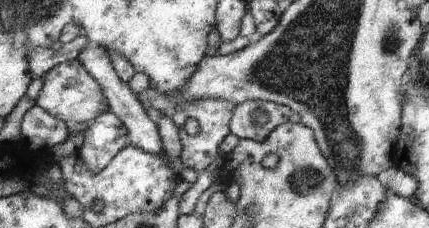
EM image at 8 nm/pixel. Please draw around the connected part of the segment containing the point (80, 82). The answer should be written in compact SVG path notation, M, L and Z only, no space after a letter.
M77 59L56 65L44 74L43 88L39 92L36 105L48 114L67 124L86 123L94 120L100 113L109 112L99 84L87 73L84 65Z

